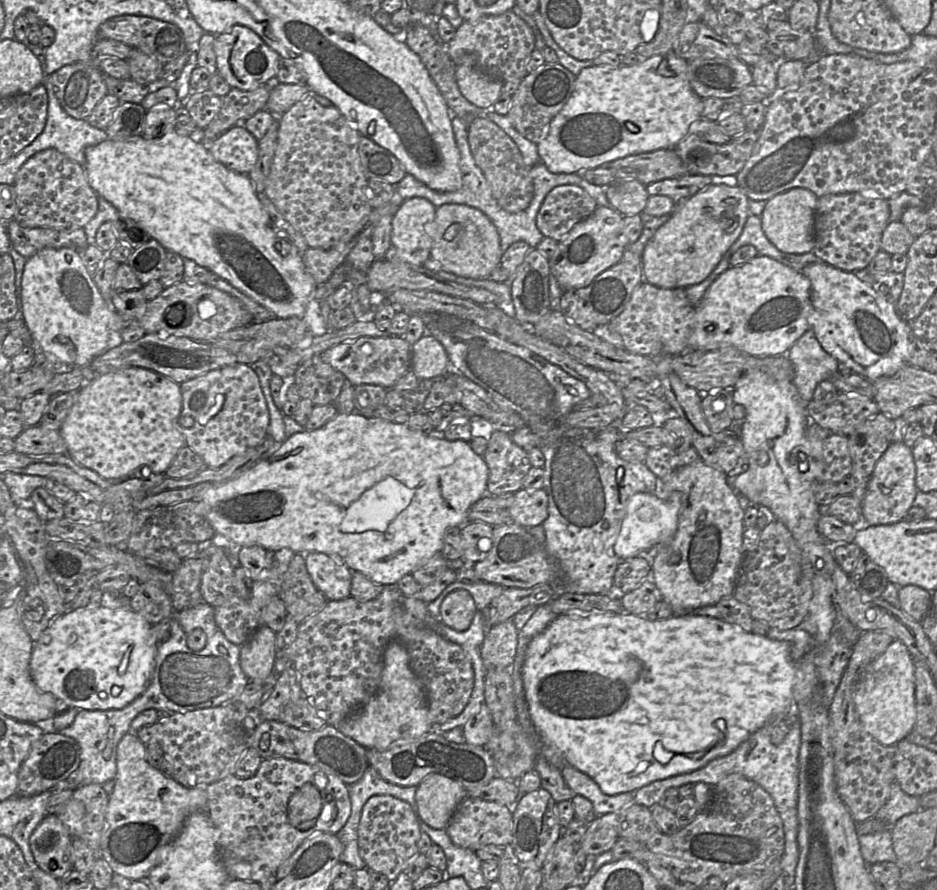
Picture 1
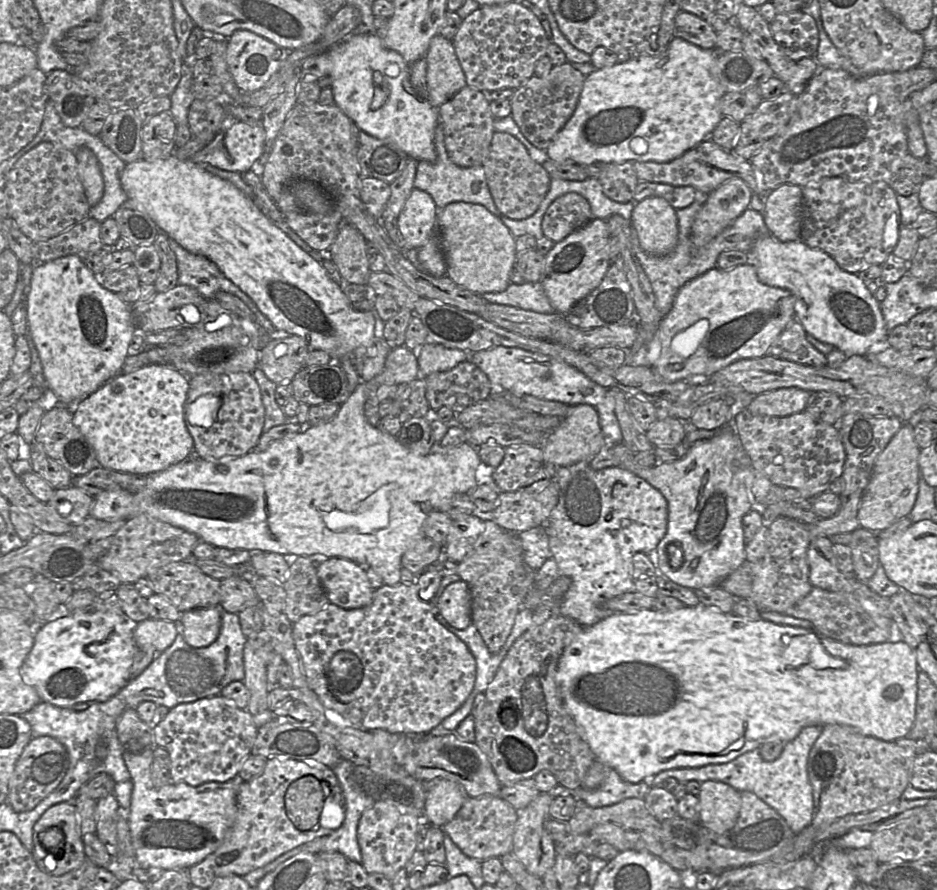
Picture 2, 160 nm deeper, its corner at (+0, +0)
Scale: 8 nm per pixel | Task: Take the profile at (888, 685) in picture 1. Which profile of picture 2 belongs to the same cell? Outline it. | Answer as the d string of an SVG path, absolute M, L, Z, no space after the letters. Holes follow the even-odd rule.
M699 603L673 611L660 612L652 608L631 614L613 614L593 626L584 627L559 658L556 682L566 709L583 733L596 760L614 769L624 781L639 783L665 770L727 763L771 739L781 739L786 743L809 725L843 724L884 741L906 737L916 717L918 671L916 653L903 640L856 646L823 637L814 629L786 626L764 619L753 621Z

